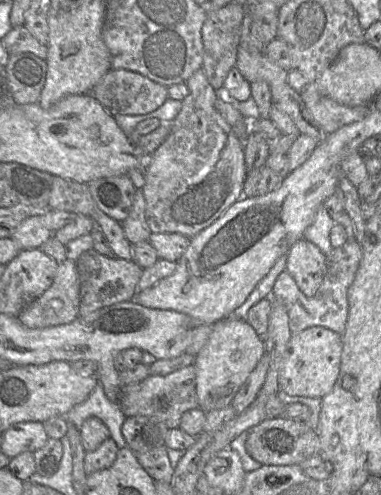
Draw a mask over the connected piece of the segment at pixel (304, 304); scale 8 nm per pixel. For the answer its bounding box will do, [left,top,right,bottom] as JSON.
[271,240,362,335]

